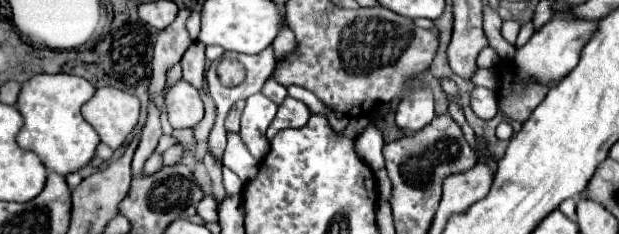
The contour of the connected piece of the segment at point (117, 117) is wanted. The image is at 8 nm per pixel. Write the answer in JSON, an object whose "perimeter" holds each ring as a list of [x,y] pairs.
{"perimeter":[[[105,86],[83,106],[83,118],[99,132],[101,142],[117,150],[139,122],[141,104],[135,96]]]}

